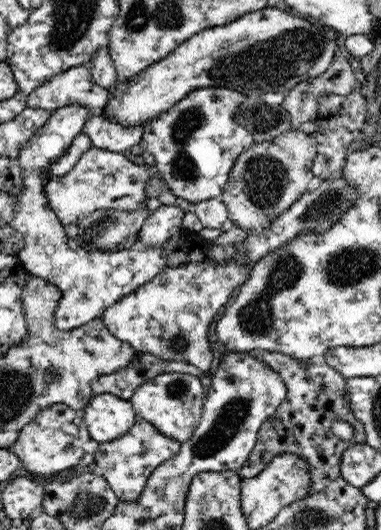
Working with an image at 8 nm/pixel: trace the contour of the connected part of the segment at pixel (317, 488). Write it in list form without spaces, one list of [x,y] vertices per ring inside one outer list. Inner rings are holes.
[[[264,350],[253,352],[255,358],[266,362],[273,370],[282,375],[286,383],[285,400],[258,430],[257,442],[247,463],[239,468],[237,477],[241,480],[258,476],[276,455],[284,453],[301,455],[311,464],[311,492],[324,492],[341,474],[343,452],[351,446],[365,443],[363,425],[356,419],[353,406],[346,401],[346,380],[327,363],[309,365],[299,359],[281,353],[270,353]],[[335,418],[350,422],[354,428],[352,439],[345,440],[335,436],[331,424]]]

